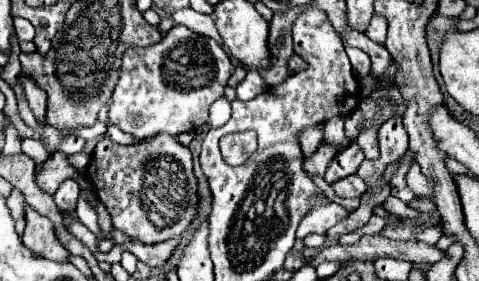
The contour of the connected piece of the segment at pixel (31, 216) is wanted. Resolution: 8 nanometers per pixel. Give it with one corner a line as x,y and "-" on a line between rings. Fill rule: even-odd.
26,204
26,228
22,234
22,242
28,250
44,254
48,260
58,260
66,262
68,260
68,250
58,242
54,234
54,224
38,214
34,208

